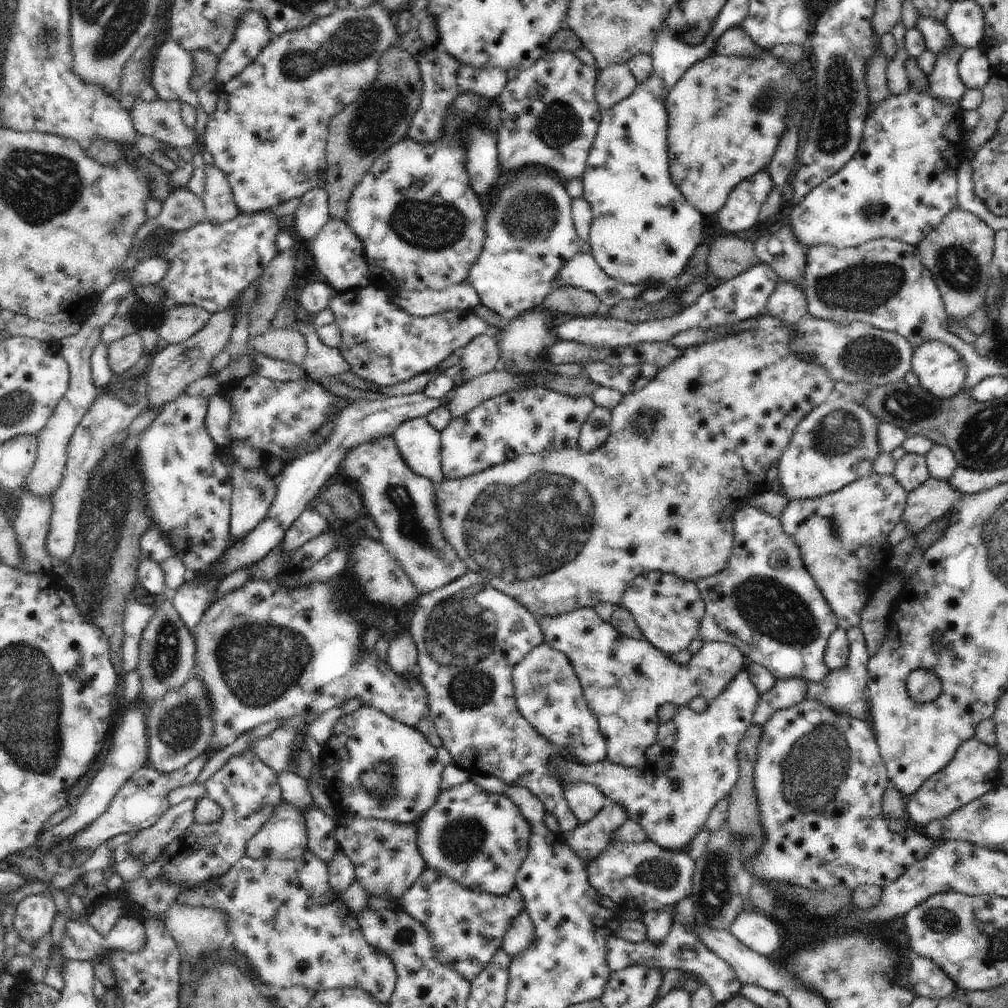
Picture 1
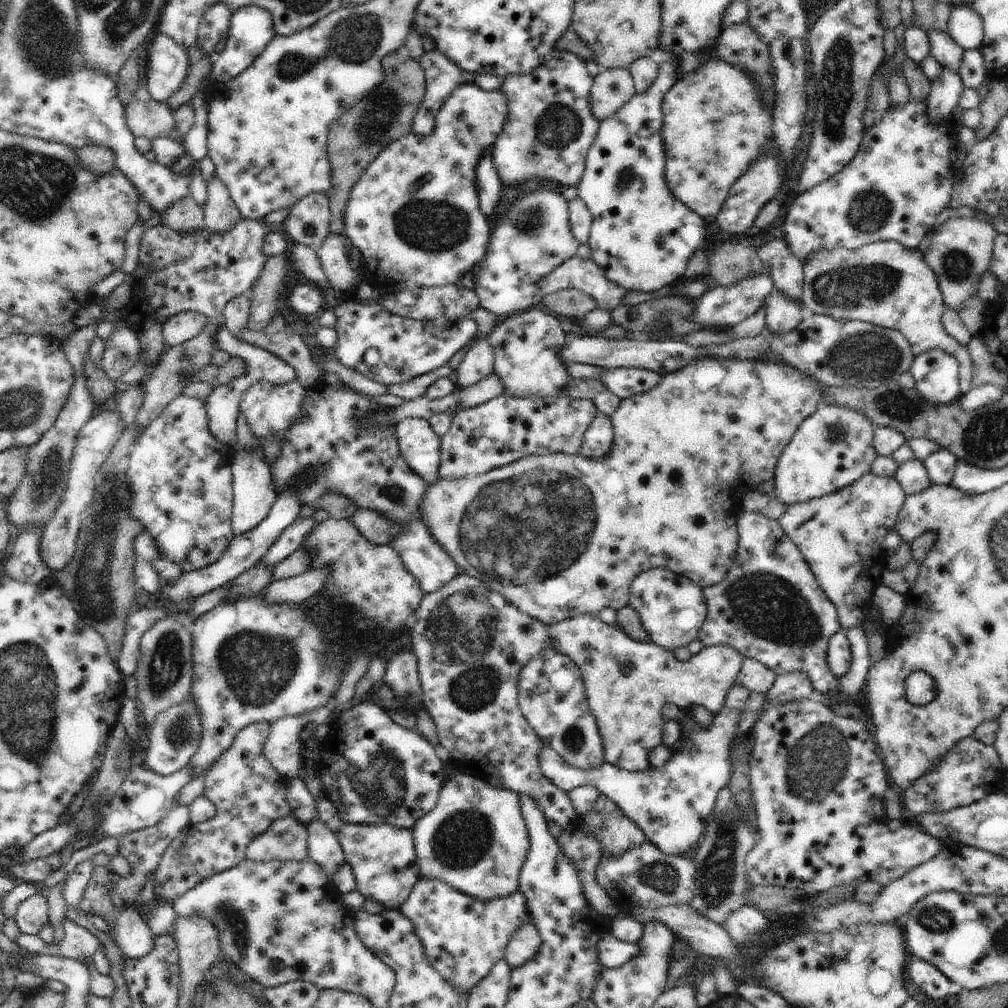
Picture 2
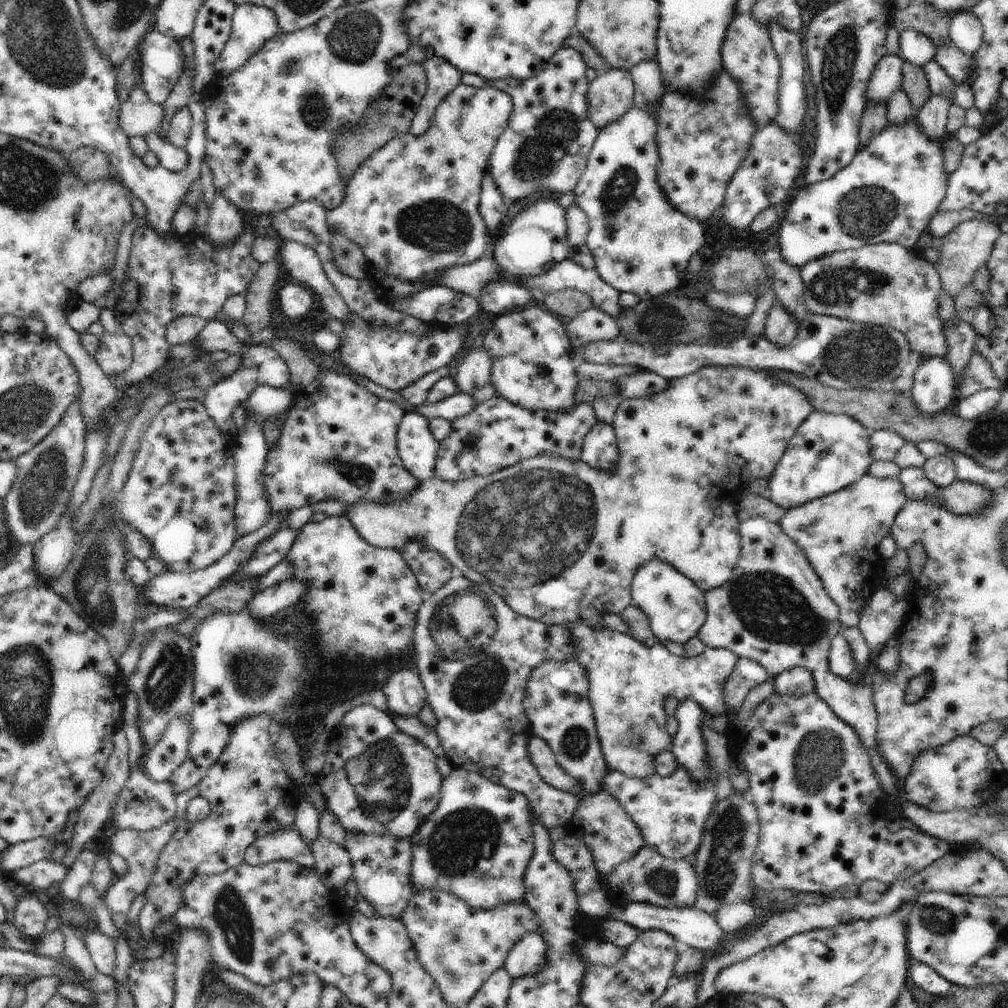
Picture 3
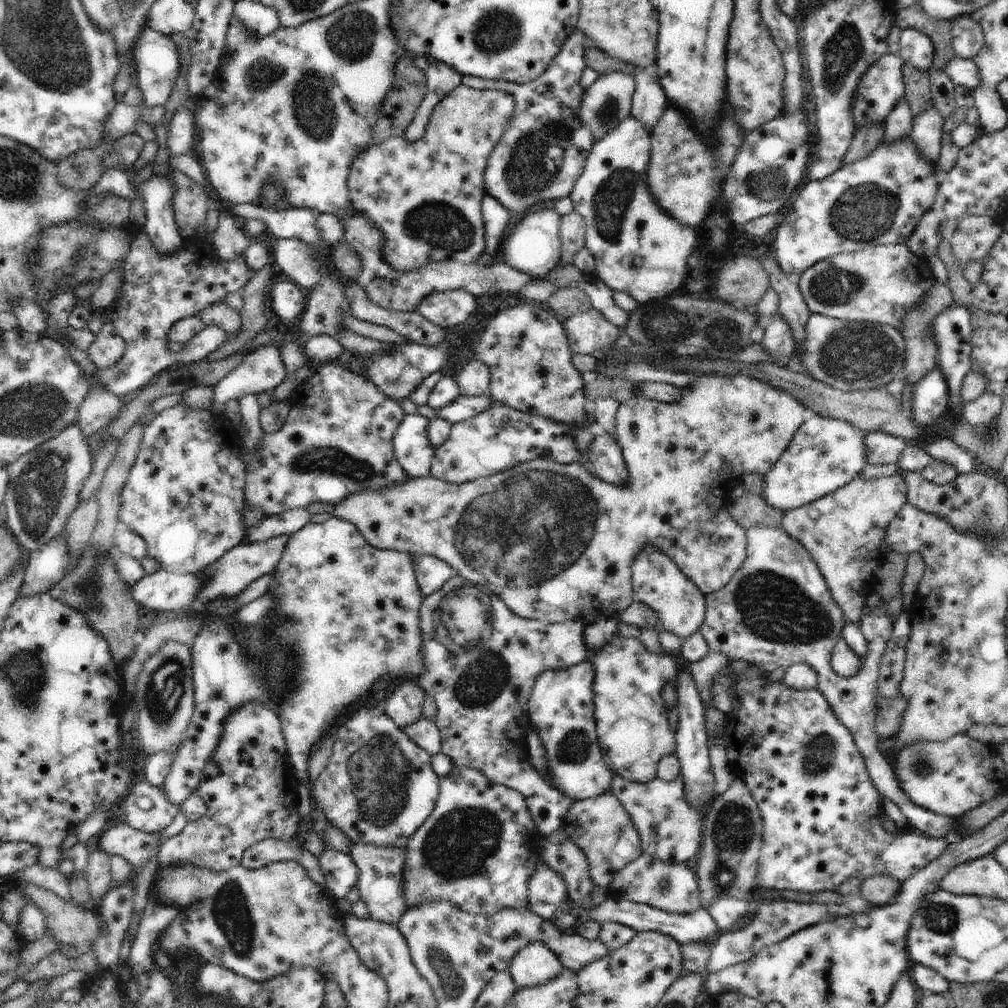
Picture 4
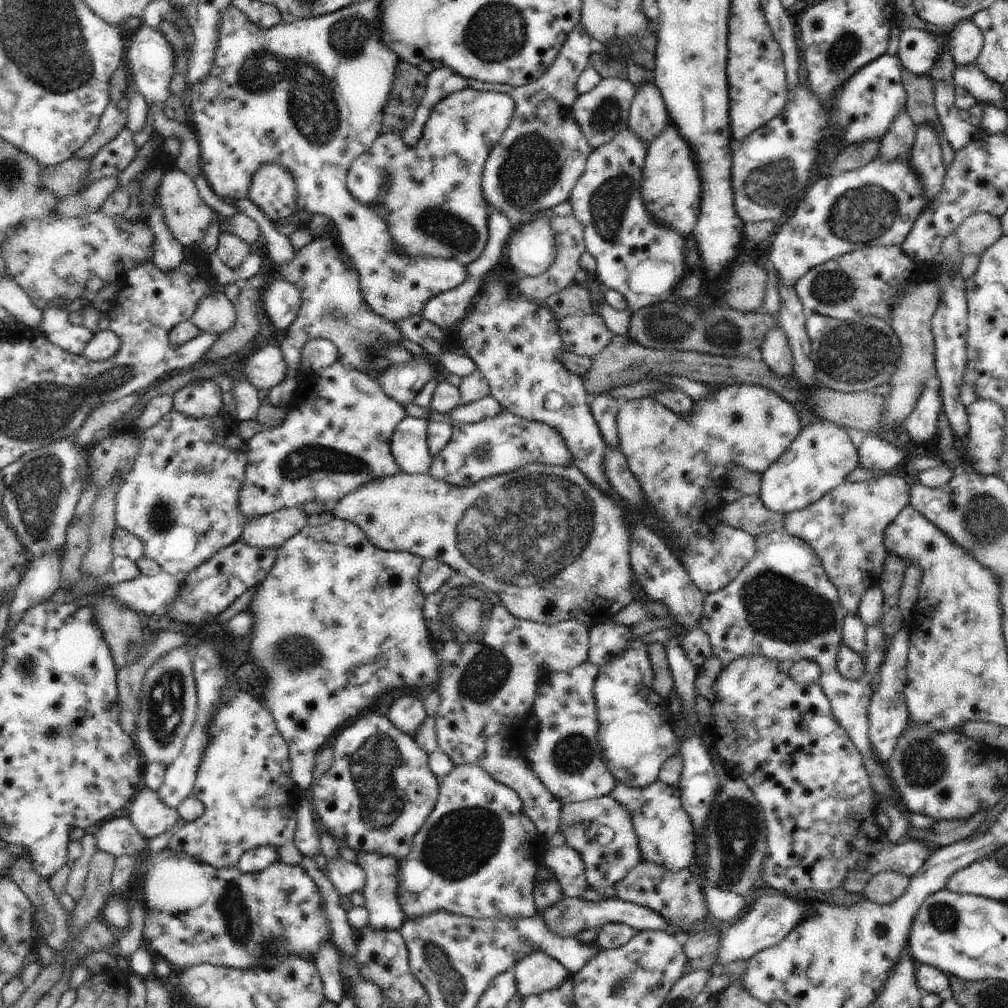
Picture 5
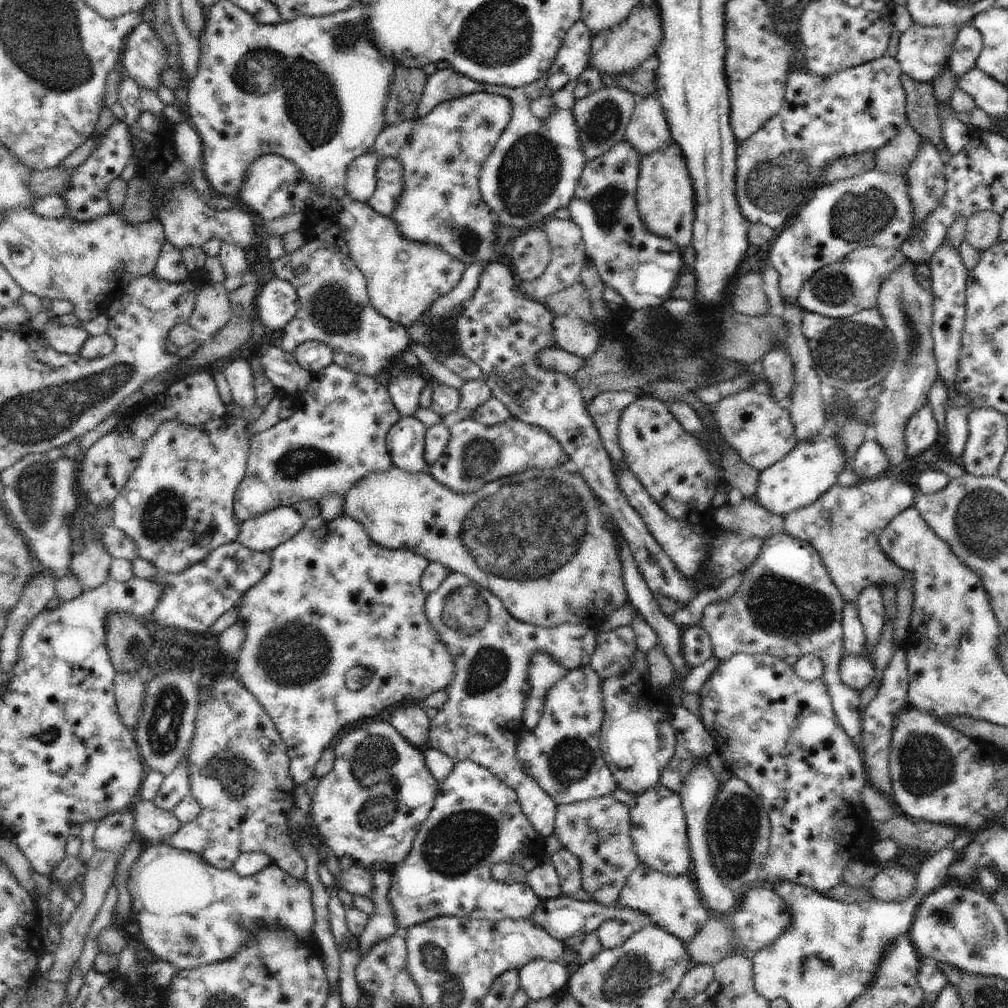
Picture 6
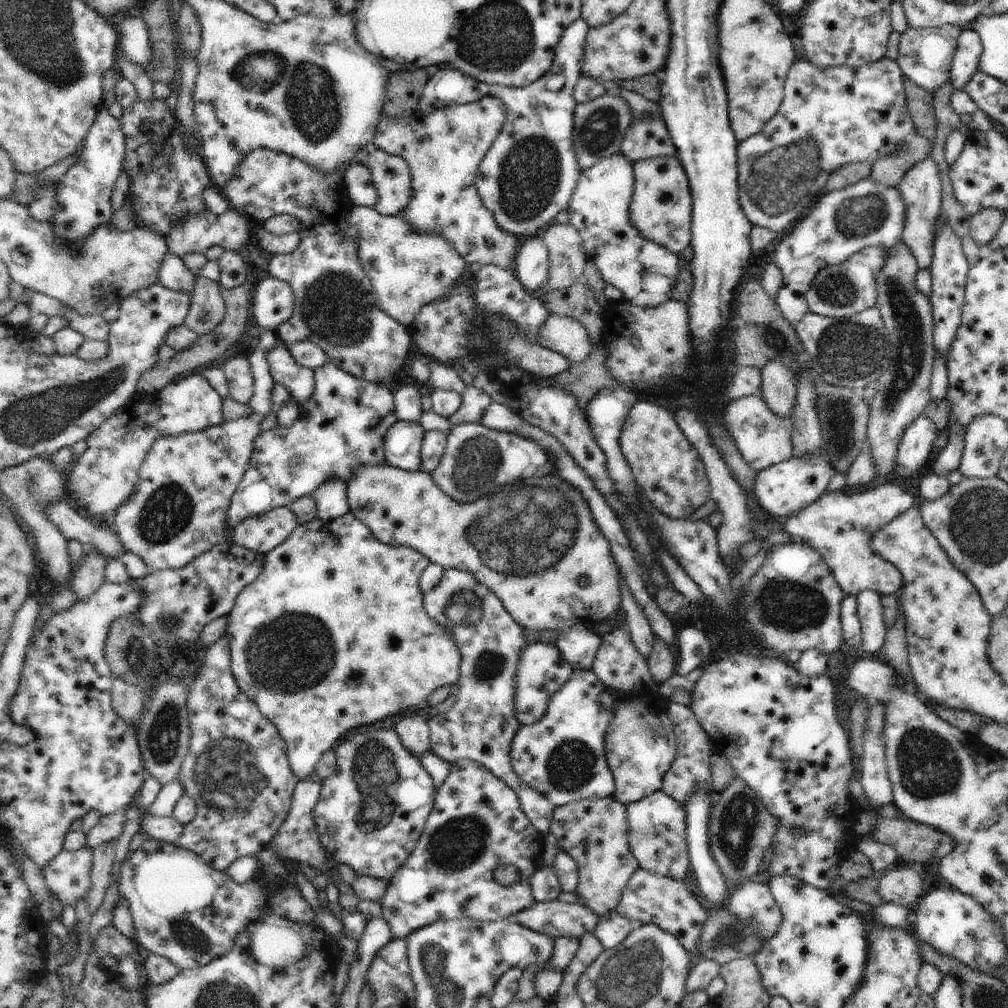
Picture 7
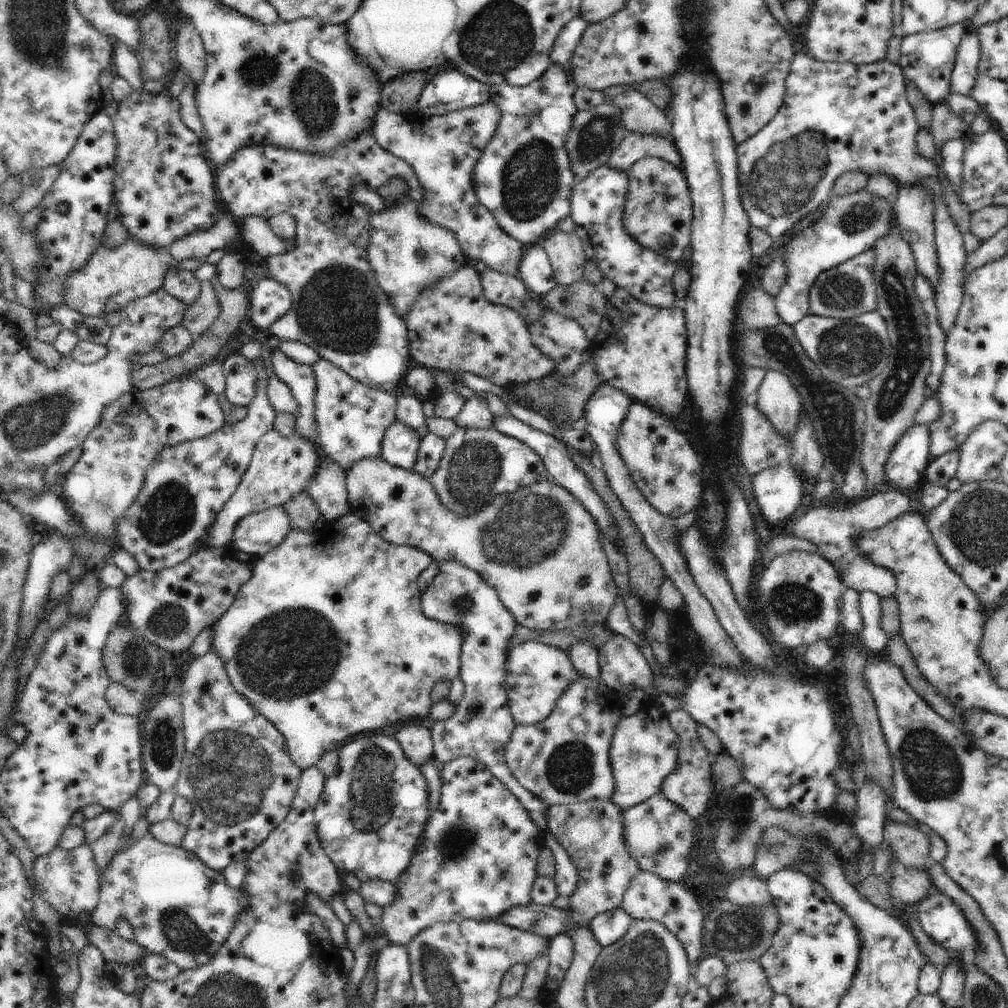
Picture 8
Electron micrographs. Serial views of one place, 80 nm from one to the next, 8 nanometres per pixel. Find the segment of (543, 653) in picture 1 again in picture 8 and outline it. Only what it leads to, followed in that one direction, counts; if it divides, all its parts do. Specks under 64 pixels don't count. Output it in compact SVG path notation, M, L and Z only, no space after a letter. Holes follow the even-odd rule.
M579 676L558 699L546 720L535 725L517 725L504 747L506 764L526 790L542 799L548 806L592 799L610 801L615 789L610 747L616 725L622 717L623 703L615 691L603 682Z

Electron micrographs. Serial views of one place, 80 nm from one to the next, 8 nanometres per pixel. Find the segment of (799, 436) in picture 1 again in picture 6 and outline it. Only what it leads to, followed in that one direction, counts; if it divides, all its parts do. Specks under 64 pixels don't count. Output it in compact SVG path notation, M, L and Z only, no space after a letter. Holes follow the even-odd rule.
M820 434L813 439L796 443L796 446L784 457L781 461L775 462L766 470L759 474L759 485L756 489L756 500L775 515L785 517L789 512L800 510L805 506L810 506L816 502L818 497L821 497L832 485L836 482L836 477L844 470L850 463L845 460L845 456L837 439L832 435L830 437L823 437Z

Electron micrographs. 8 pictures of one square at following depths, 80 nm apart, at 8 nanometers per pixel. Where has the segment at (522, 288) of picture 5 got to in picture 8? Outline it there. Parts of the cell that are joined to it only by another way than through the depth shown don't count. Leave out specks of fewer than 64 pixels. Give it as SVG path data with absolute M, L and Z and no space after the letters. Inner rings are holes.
M554 230L539 243L549 256L558 285L571 285L584 278L584 263L589 257L576 233Z

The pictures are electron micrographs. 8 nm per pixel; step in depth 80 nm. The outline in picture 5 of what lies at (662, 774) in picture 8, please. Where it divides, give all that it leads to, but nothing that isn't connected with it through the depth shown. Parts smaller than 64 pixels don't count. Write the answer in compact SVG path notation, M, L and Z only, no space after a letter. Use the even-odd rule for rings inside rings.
M641 639L632 640L626 650L599 667L594 684L600 756L616 781L637 788L656 782L662 764L681 746L669 712L670 701L654 690L656 678L646 646Z

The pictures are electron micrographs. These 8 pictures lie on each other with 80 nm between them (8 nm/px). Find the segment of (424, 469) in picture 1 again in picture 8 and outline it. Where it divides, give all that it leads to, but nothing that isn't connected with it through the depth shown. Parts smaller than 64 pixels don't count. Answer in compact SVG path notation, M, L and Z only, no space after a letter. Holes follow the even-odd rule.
M396 421L382 437L381 457L391 465L413 470L419 444L419 438L410 427Z

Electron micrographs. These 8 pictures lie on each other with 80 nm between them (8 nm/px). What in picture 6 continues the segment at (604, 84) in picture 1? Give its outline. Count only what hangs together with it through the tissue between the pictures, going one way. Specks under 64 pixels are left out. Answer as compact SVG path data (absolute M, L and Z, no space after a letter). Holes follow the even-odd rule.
M606 86L593 94L575 101L573 115L578 125L580 148L583 150L587 163L608 152L619 142L624 141L636 101L637 97L634 93L618 87Z

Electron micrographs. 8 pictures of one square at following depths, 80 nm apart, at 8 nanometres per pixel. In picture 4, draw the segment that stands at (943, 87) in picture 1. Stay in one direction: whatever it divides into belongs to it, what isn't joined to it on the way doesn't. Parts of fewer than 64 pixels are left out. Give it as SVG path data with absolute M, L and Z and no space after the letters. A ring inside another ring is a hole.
M930 106L928 110L924 110L922 114L914 117L912 128L912 140L916 146L916 150L920 152L920 156L928 162L932 162L937 166L940 158L941 139L943 124L945 119L940 114L940 108Z

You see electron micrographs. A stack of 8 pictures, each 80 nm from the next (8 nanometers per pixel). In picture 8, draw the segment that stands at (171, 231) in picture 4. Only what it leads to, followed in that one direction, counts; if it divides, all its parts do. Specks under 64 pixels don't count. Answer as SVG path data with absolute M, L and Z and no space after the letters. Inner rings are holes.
M170 268L164 278L163 290L177 300L186 302L188 307L193 306L200 296L201 282L194 274L182 268Z

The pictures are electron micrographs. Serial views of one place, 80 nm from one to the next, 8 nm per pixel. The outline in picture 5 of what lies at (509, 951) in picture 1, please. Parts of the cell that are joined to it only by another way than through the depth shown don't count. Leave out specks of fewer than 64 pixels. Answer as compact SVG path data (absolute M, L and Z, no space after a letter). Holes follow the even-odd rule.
M532 952L522 958L513 969L517 993L520 996L542 994L546 990L562 986L562 982L572 977L570 972L546 952Z

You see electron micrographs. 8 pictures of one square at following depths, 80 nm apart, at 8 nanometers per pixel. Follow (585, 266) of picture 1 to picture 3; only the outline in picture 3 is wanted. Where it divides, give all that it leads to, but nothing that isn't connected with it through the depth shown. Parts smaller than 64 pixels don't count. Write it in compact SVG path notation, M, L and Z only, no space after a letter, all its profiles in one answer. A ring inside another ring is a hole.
M570 257L559 262L546 274L522 277L519 280L519 285L527 289L539 288L548 295L564 289L581 290L590 296L594 307L598 307L616 320L624 310L618 304L618 297L621 293L619 290L610 286L595 268L581 267Z

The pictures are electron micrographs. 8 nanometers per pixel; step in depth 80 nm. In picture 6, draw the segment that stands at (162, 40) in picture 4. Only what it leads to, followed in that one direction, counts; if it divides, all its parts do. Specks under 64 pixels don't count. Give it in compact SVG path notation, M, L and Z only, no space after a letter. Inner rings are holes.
M140 21L124 38L121 63L140 88L157 92L167 63L165 44L148 21Z

